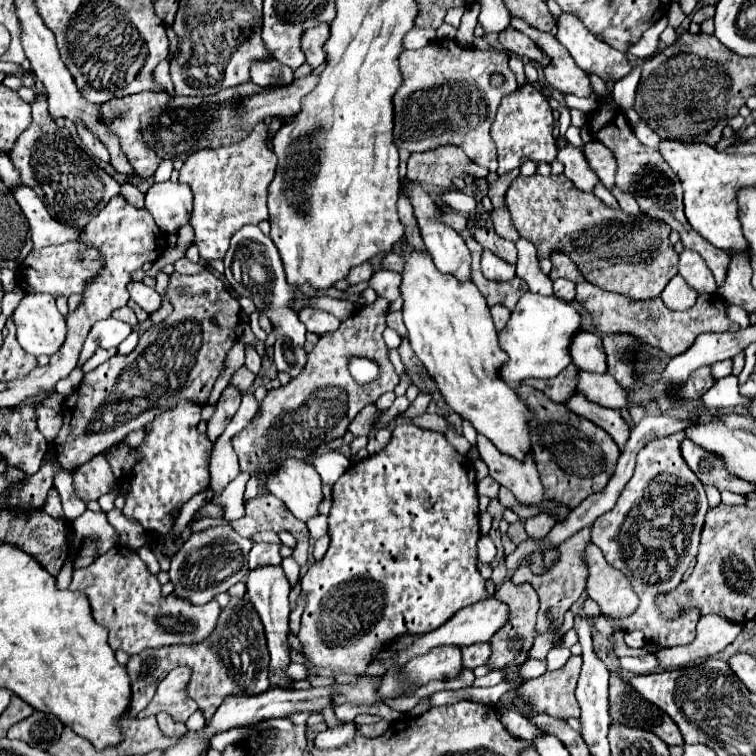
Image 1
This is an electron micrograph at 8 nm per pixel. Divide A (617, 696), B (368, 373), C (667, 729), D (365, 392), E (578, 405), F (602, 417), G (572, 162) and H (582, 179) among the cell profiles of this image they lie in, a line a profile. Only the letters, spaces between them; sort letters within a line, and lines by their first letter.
A C
B
D
E F
G H

